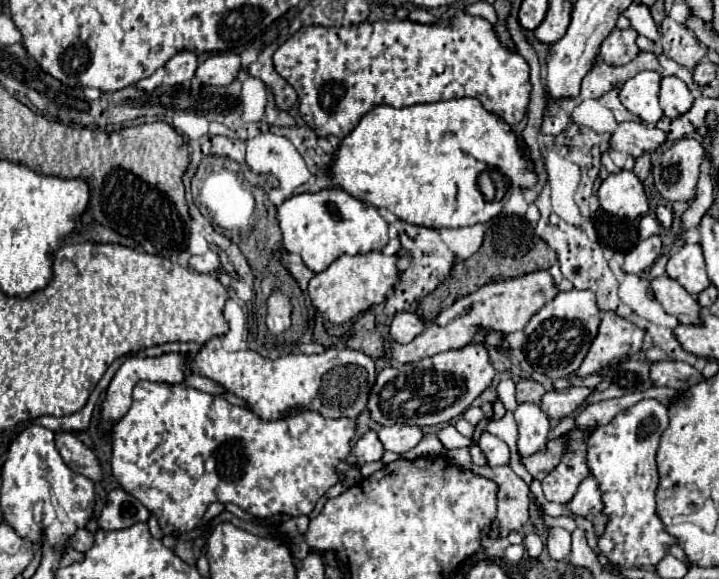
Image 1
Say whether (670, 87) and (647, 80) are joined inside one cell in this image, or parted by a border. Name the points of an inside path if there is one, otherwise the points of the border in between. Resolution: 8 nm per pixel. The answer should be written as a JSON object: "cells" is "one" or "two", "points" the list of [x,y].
{"cells":"two","points":[[663,78],[662,82],[660,83],[659,102],[662,106],[664,116]]}

